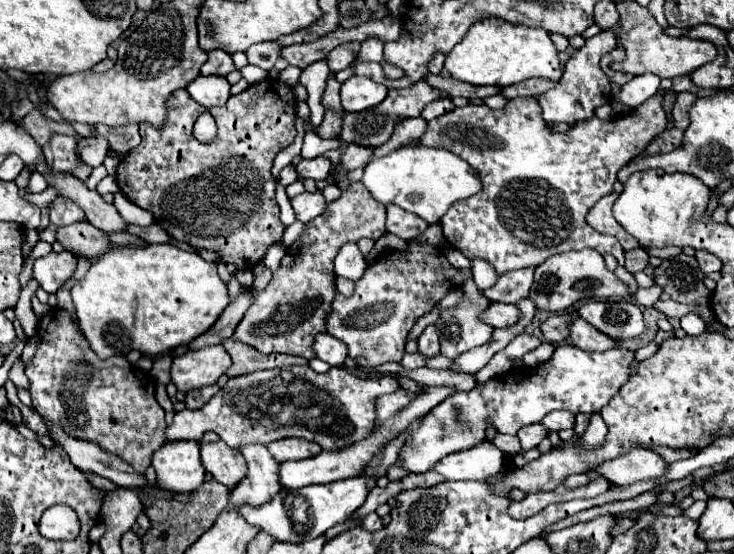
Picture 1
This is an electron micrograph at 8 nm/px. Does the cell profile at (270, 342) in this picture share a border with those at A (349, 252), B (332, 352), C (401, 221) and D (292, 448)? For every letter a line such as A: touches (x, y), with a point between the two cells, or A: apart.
A: touches (337, 253)
B: touches (313, 343)
C: touches (385, 219)
D: apart

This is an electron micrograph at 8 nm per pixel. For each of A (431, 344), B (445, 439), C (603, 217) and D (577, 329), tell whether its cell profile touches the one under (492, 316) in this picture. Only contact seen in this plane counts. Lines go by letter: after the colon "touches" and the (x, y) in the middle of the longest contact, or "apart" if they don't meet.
A: apart
B: apart
C: apart
D: apart

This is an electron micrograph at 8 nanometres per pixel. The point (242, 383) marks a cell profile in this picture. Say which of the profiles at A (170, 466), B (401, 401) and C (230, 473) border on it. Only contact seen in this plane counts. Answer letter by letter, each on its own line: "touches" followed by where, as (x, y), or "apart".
A: touches (184, 439)
B: touches (374, 405)
C: touches (229, 446)

